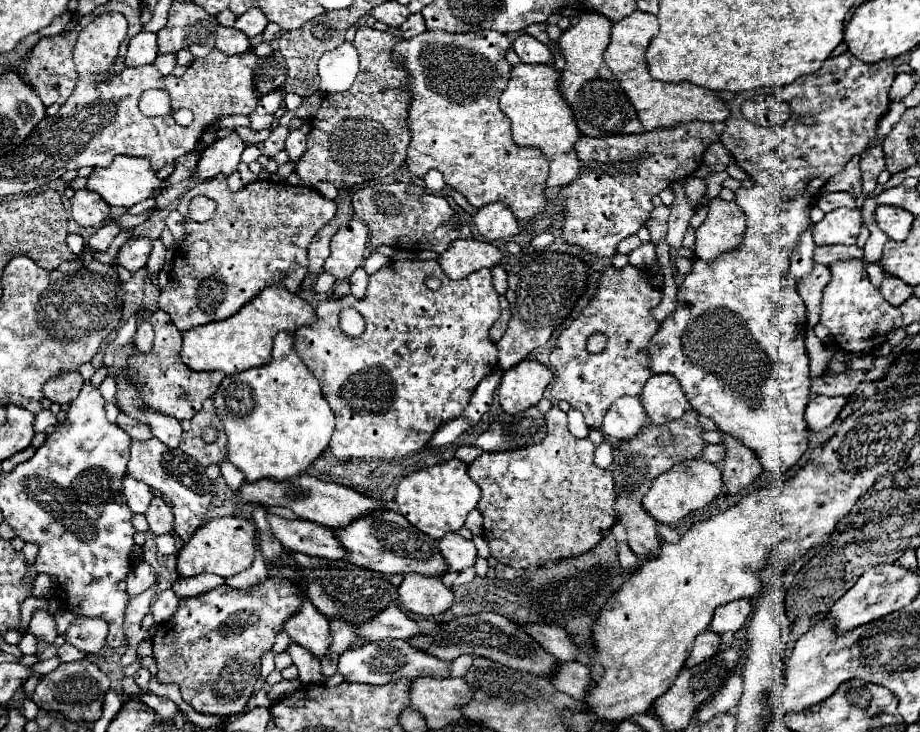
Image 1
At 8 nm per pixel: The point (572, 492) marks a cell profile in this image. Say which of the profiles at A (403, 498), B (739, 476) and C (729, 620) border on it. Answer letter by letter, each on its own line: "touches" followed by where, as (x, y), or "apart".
A: touches (476, 484)
B: apart
C: apart

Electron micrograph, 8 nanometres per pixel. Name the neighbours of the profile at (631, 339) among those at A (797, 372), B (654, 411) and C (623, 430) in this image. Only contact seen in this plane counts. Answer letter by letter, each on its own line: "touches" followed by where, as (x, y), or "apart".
A: touches (648, 351)
B: touches (644, 383)
C: touches (616, 401)

